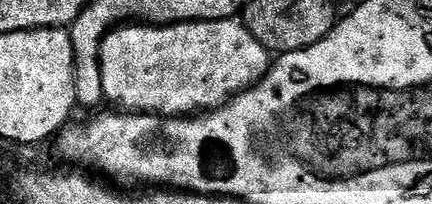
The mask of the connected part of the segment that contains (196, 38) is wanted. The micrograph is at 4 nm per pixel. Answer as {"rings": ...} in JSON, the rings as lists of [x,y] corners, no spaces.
{"rings":[[[236,19],[124,23],[109,31],[100,43],[98,86],[104,92],[105,99],[116,104],[113,106],[117,110],[183,117],[219,109],[237,93],[243,93],[258,84],[268,74],[269,68],[270,50],[254,39],[252,32]]]}

